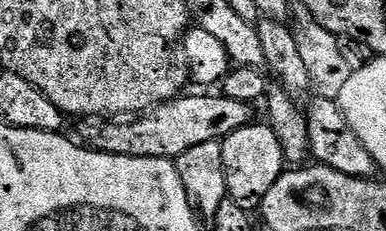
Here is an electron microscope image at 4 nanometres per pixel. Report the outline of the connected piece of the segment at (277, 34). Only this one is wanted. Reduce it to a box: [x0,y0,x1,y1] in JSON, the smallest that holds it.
[257,18,311,163]

